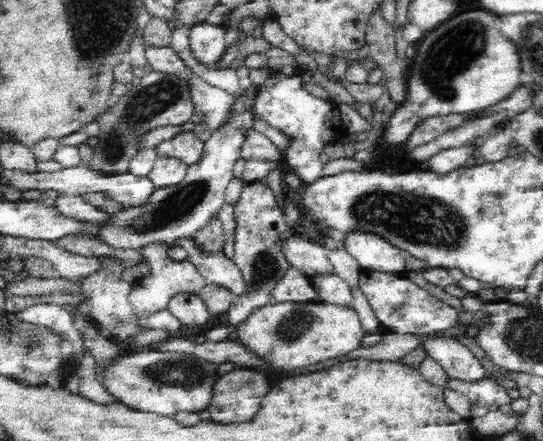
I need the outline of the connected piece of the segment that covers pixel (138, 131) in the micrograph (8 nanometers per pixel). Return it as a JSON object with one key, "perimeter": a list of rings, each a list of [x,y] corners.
{"perimeter":[[[159,71],[149,74],[139,72],[138,79],[129,85],[125,96],[115,97],[109,107],[98,116],[100,132],[96,136],[99,144],[95,146],[93,159],[83,168],[99,172],[104,176],[117,176],[129,173],[131,159],[141,149],[141,140],[155,128],[178,126],[191,120],[194,113],[194,100],[187,83],[177,75]]]}

